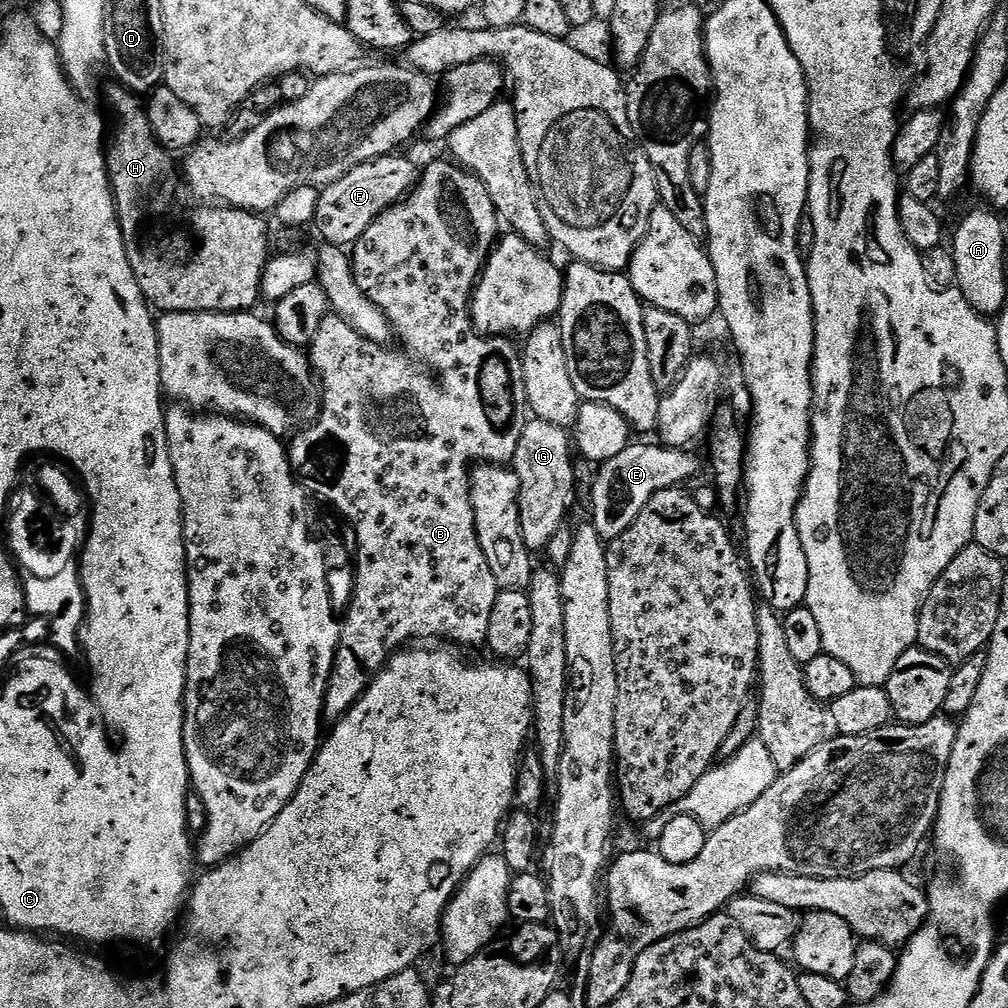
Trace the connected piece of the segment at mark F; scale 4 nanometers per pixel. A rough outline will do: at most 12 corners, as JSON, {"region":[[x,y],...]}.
{"region":[[379,156],[320,189],[314,228],[343,249],[415,188]]}

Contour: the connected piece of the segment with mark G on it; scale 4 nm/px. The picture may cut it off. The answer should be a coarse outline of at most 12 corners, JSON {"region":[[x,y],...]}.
{"region":[[529,419],[510,462],[522,538],[547,549],[576,492],[567,428]]}

